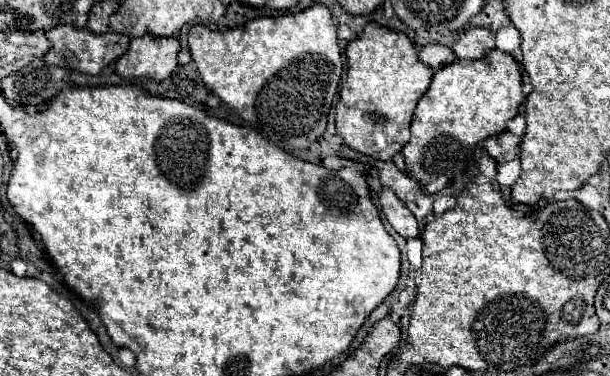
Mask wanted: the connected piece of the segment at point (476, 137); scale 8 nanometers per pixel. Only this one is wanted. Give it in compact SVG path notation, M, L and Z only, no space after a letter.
M491 49L491 53L487 53L487 59L477 61L457 59L451 65L437 69L429 89L417 103L411 121L411 139L401 151L405 157L407 173L411 173L425 187L427 193L437 193L445 189L453 181L453 177L461 173L469 149L477 147L487 137L503 133L507 121L511 121L519 113L519 105L523 99L525 95L521 91L519 63L509 53L499 53L499 49Z

